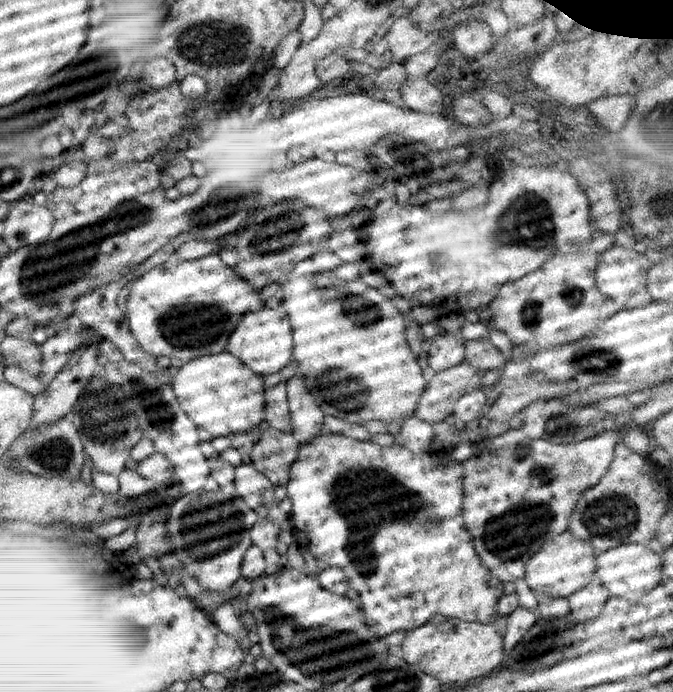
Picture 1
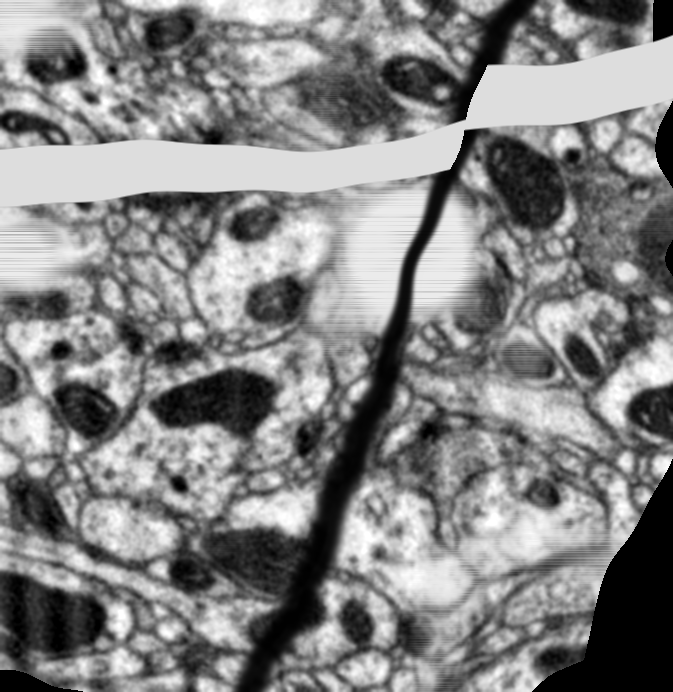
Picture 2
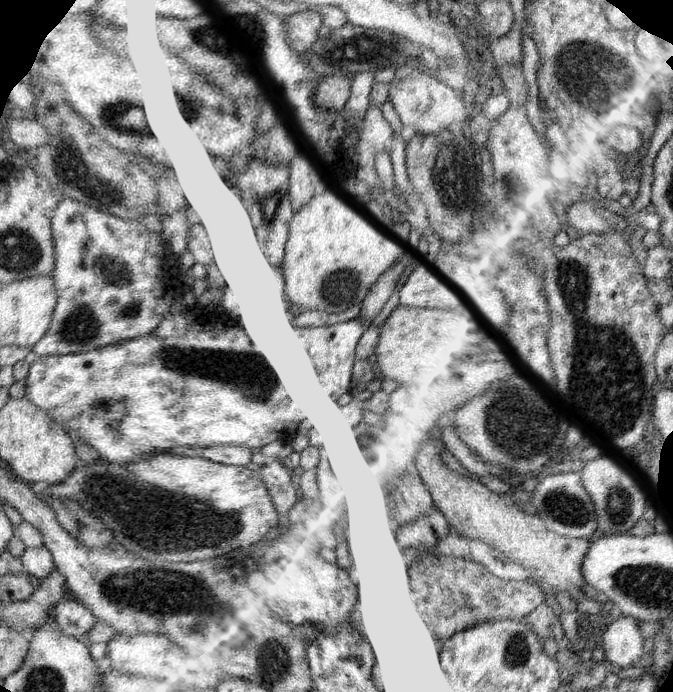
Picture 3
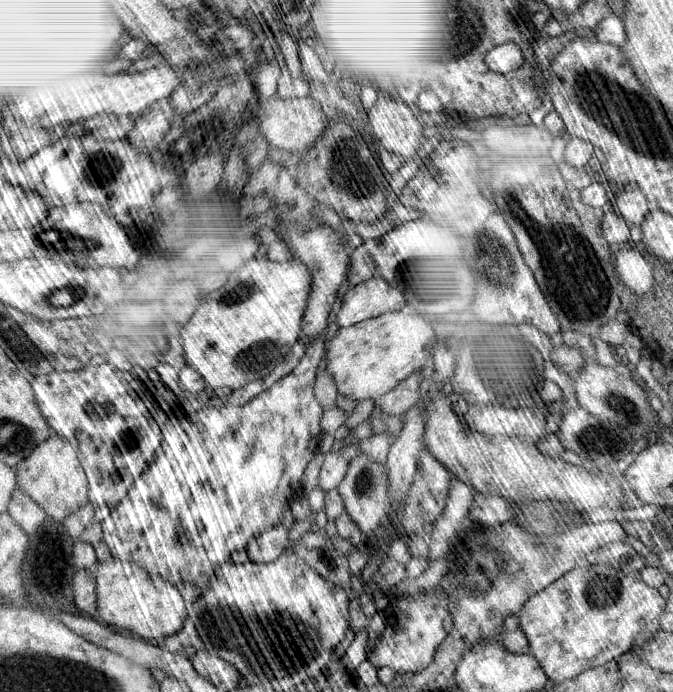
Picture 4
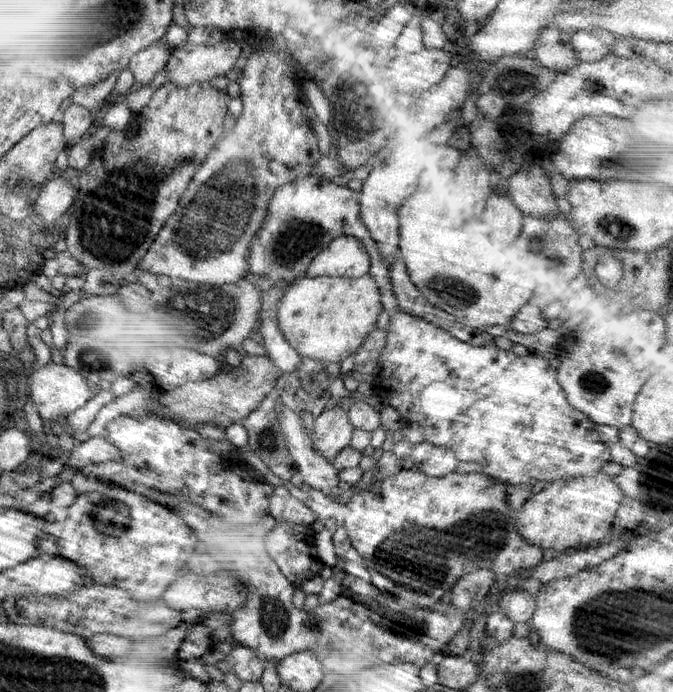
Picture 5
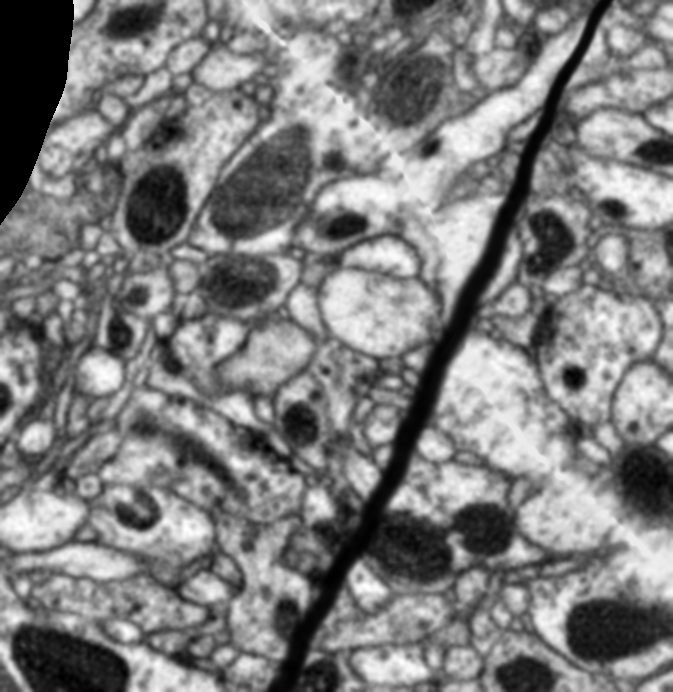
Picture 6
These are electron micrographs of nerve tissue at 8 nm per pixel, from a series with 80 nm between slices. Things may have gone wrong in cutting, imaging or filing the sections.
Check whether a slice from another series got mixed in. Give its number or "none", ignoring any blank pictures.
none

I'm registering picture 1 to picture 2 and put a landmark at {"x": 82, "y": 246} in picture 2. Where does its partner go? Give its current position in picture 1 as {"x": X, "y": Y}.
{"x": 535, "y": 360}

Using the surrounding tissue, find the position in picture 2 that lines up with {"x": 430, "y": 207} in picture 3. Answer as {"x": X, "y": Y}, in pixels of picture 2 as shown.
{"x": 320, "y": 133}

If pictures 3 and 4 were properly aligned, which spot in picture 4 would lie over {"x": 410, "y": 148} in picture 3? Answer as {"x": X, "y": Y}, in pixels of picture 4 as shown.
{"x": 308, "y": 173}

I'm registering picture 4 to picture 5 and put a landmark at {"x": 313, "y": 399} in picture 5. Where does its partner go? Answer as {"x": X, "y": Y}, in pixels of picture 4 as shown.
{"x": 373, "y": 441}

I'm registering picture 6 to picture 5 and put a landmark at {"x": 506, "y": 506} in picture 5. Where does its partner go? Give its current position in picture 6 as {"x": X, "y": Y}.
{"x": 502, "y": 506}

